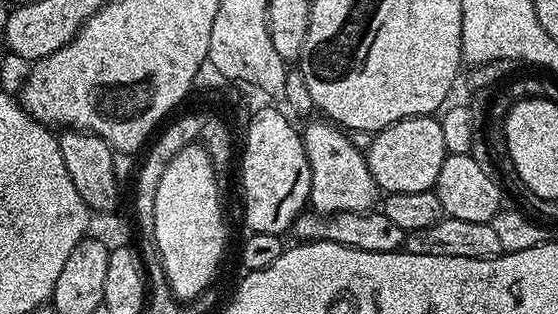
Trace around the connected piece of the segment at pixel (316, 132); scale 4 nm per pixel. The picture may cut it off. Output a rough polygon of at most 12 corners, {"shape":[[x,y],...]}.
{"shape":[[334,123],[302,129],[316,212],[369,212],[381,190]]}

